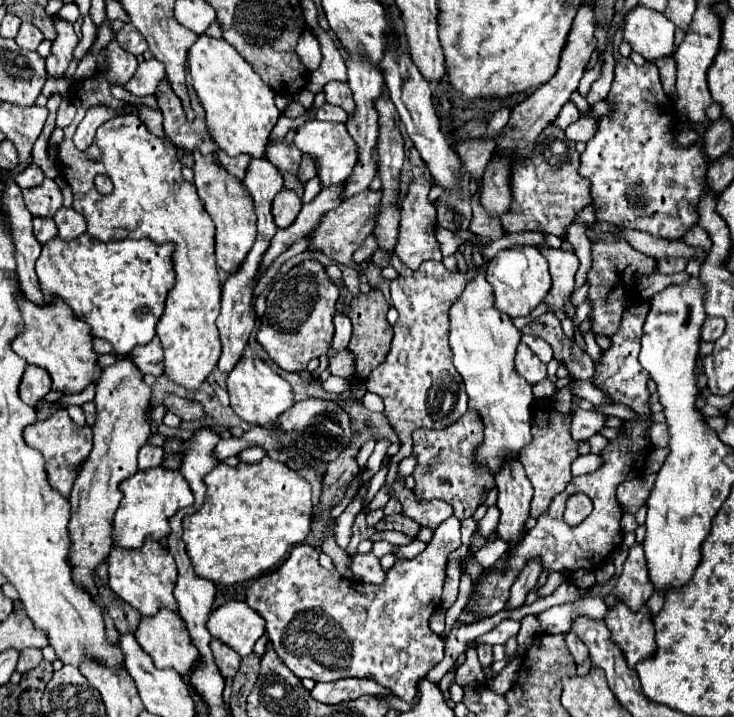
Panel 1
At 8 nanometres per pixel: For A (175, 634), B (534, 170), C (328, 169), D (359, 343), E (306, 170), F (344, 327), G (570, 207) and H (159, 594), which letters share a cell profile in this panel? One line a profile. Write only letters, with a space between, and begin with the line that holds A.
A
B G
C
D
E
F
H

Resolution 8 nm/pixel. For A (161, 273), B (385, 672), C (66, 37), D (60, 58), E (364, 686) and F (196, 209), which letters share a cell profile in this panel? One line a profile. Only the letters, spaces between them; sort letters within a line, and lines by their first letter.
A
B
C D
E
F

